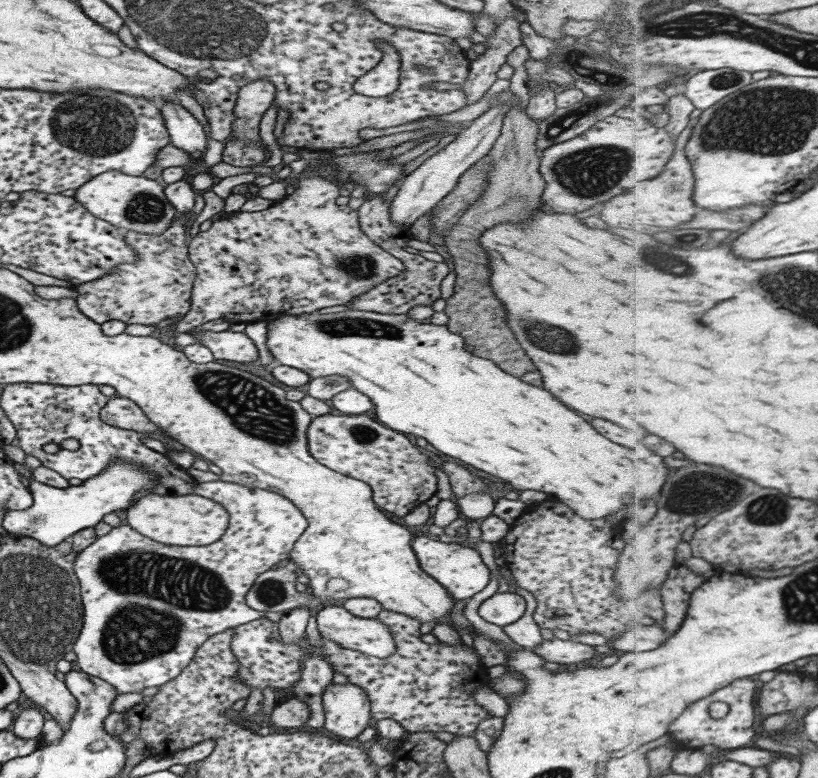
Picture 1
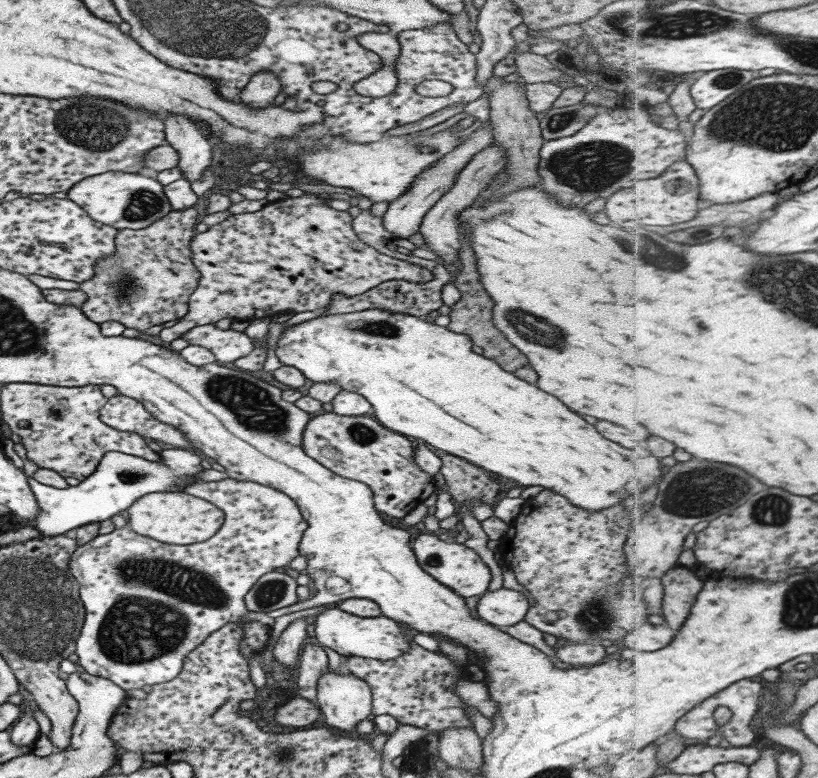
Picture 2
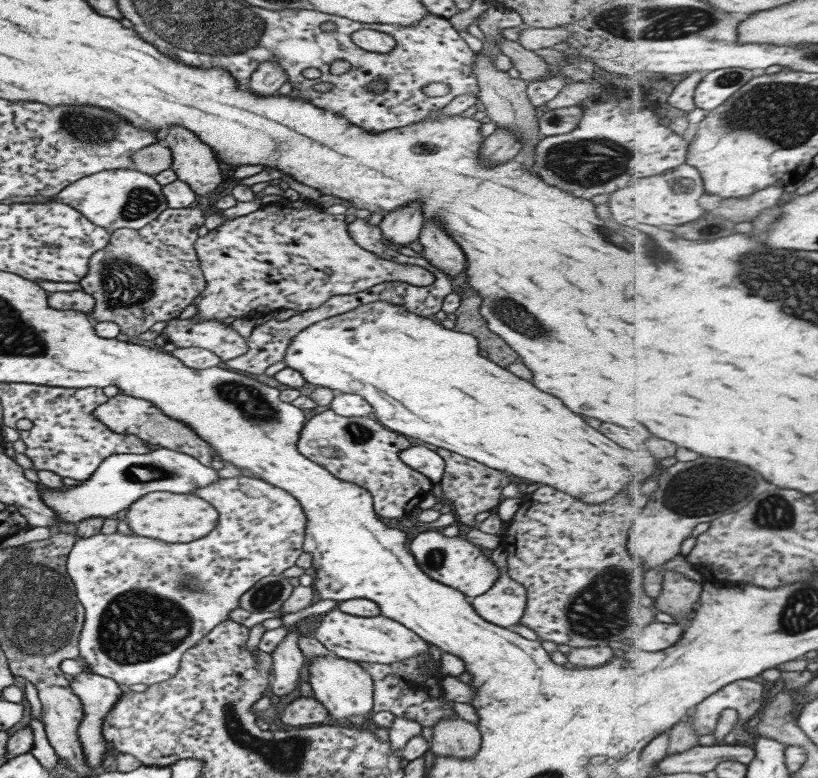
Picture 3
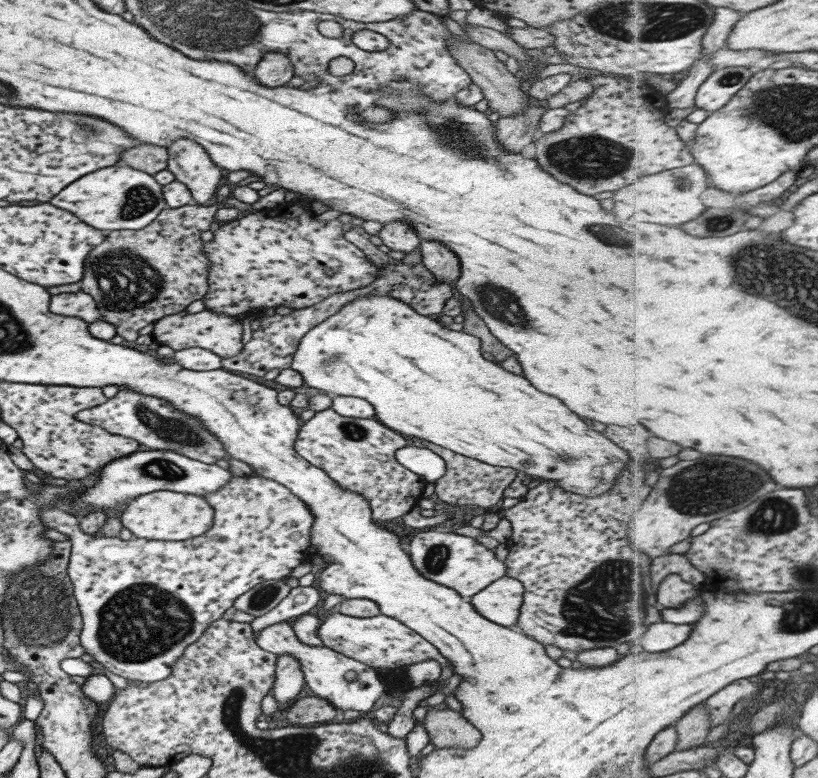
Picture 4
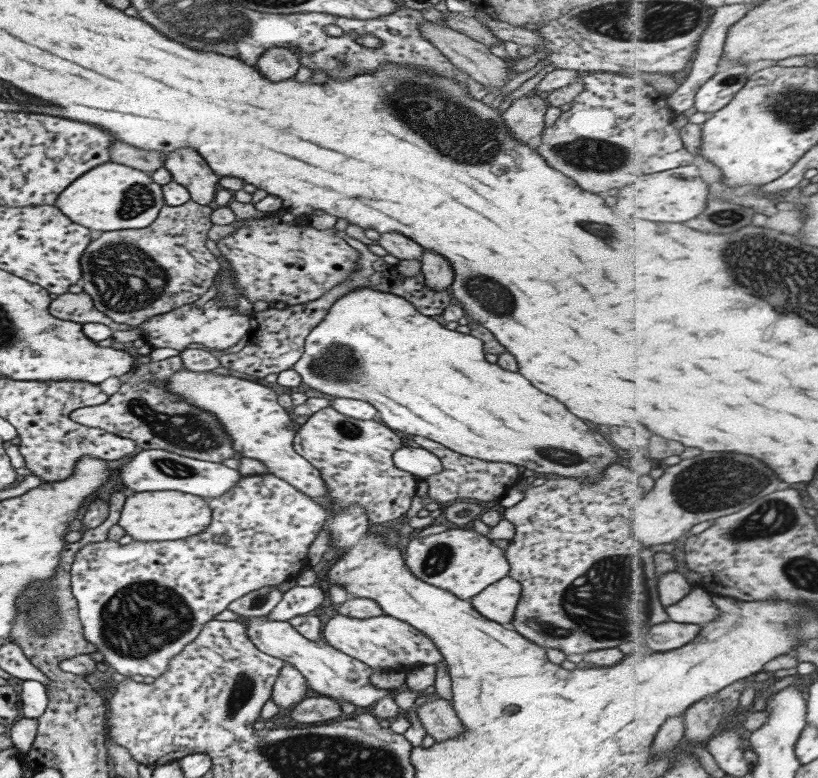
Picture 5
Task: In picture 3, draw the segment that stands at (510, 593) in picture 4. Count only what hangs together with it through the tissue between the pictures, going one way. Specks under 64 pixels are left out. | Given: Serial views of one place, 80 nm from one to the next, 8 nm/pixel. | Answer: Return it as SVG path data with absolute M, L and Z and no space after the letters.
M500 545L491 551L489 558L497 566L499 576L490 589L468 601L483 620L508 629L518 624L523 614L526 592L518 582L507 576L506 557L507 552Z

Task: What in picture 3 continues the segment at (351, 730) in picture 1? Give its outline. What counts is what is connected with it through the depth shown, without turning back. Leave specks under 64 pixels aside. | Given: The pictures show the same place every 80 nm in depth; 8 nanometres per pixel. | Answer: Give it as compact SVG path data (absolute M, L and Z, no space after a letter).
M327 654L313 657L306 669L306 679L313 692L313 698L324 706L333 722L347 719L348 716L368 718L372 710L373 681L359 663Z

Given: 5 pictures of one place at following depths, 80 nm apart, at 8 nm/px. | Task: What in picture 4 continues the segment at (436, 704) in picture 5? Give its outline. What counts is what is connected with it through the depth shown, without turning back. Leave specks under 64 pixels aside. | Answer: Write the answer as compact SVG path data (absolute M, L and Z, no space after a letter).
M429 707L423 716L422 725L435 749L445 747L468 749L475 746L480 739L480 732L472 724L469 724L459 712L447 707L443 709Z

